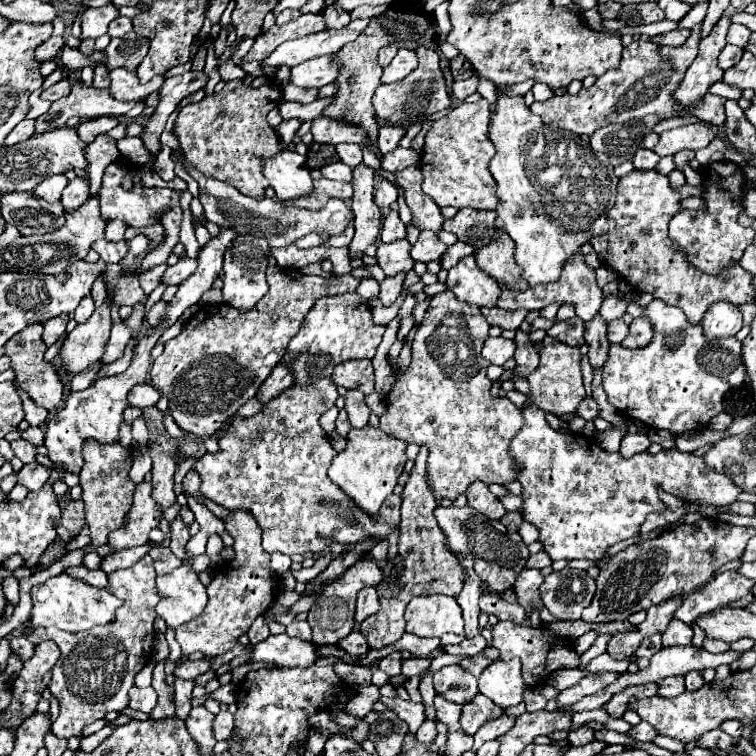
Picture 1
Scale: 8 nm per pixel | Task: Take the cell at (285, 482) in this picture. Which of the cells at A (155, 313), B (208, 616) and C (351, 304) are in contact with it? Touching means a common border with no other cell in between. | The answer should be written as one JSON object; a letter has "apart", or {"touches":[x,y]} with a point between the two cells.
{"A":"apart","B":{"touches":[258,526]},"C":{"touches":[313,380]}}

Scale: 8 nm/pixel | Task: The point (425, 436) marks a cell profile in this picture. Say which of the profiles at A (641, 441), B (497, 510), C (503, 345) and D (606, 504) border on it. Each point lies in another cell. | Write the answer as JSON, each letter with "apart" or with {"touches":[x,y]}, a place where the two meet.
{"A":"apart","B":{"touches":[475,481]},"C":{"touches":[482,349]},"D":{"touches":[512,439]}}

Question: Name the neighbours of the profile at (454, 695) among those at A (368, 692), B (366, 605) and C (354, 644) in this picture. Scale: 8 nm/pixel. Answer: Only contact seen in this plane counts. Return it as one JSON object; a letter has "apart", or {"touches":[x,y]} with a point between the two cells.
{"A":"apart","B":"apart","C":"apart"}

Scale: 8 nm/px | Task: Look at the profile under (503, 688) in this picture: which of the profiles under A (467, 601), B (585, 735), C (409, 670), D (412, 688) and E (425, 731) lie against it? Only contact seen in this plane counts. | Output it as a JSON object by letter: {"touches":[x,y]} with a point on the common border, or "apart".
{"A":"apart","B":"apart","C":"apart","D":"apart","E":"apart"}

